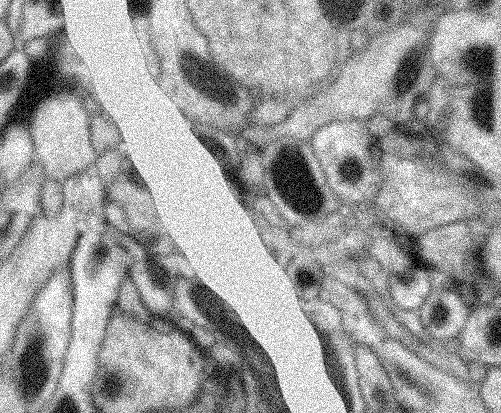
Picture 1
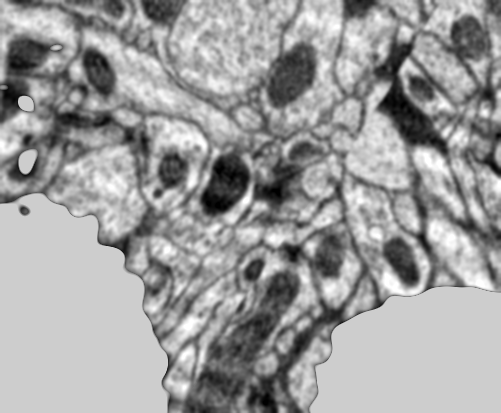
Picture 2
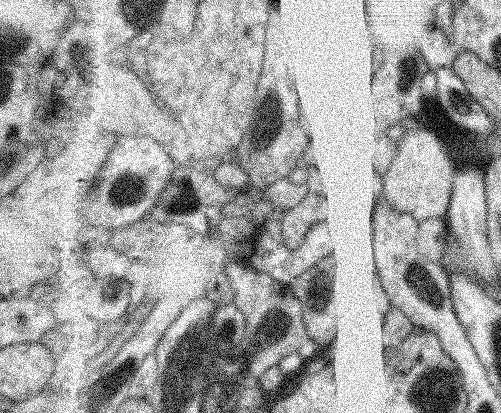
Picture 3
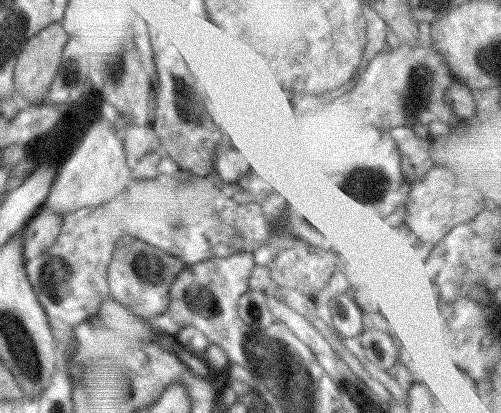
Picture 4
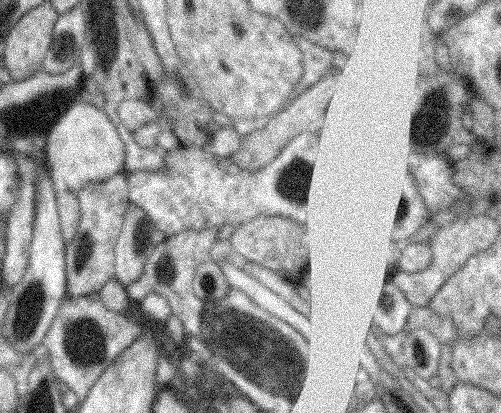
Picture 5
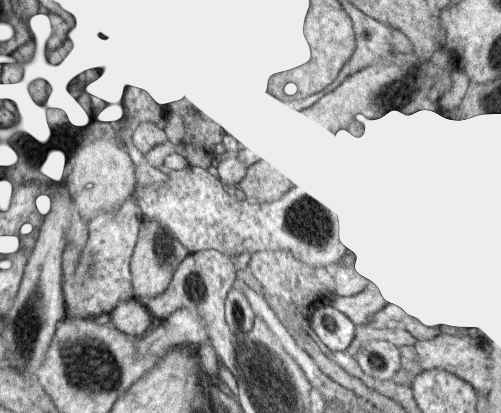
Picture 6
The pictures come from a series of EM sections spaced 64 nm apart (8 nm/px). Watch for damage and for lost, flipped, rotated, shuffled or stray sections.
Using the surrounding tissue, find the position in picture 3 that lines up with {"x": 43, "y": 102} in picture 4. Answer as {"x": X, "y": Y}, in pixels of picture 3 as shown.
{"x": 490, "y": 125}

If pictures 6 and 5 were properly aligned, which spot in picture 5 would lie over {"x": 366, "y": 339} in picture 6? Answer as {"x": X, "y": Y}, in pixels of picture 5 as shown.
{"x": 416, "y": 327}

